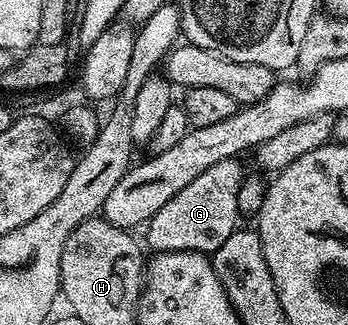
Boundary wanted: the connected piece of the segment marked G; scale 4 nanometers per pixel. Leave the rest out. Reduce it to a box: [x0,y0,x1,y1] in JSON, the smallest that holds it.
[146,158,245,255]

